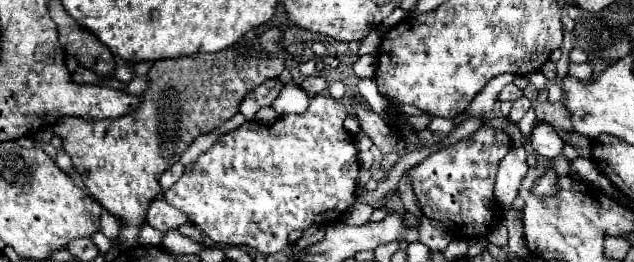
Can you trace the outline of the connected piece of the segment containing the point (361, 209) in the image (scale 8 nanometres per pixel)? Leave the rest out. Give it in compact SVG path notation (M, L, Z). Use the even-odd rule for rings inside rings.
M353 204L347 212L345 212L345 224L367 224L371 220L371 212L373 208L369 204Z

